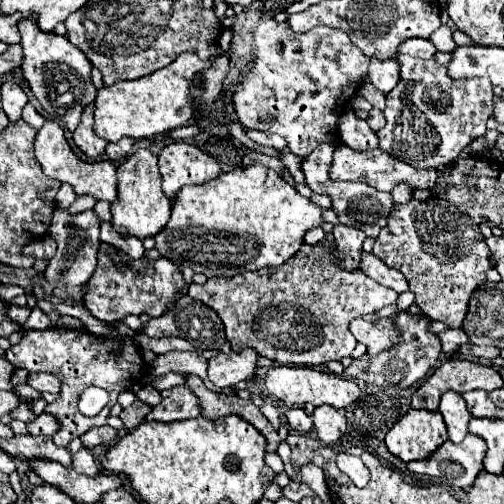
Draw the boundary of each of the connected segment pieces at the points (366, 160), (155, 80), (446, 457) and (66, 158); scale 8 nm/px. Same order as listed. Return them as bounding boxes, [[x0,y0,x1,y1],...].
[[329,144,438,192],[95,52,209,142],[407,434,487,488],[35,120,117,202]]

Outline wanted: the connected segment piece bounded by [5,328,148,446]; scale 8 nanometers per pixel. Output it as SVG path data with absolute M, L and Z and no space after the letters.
M45 328L45 330L25 330L25 336L21 338L21 342L17 346L11 346L9 352L5 352L5 358L15 366L15 368L25 368L27 372L51 372L61 380L61 394L53 404L47 404L45 412L55 416L59 422L59 432L53 434L53 442L57 446L67 446L69 440L73 440L75 436L83 436L85 432L89 432L93 426L103 426L107 424L107 416L109 412L105 412L105 408L93 416L87 418L77 410L77 402L81 392L87 386L101 386L109 392L109 404L116 404L117 397L121 391L129 390L134 384L140 382L148 373L148 366L139 354L139 348L133 340L129 338L97 338L93 334L89 334L87 330L69 330L69 328Z

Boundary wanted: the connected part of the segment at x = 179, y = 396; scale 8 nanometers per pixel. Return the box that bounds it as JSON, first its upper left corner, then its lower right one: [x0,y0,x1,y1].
[149,386,201,422]

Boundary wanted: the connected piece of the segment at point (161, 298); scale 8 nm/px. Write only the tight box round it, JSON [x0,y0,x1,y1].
[83,244,185,322]

